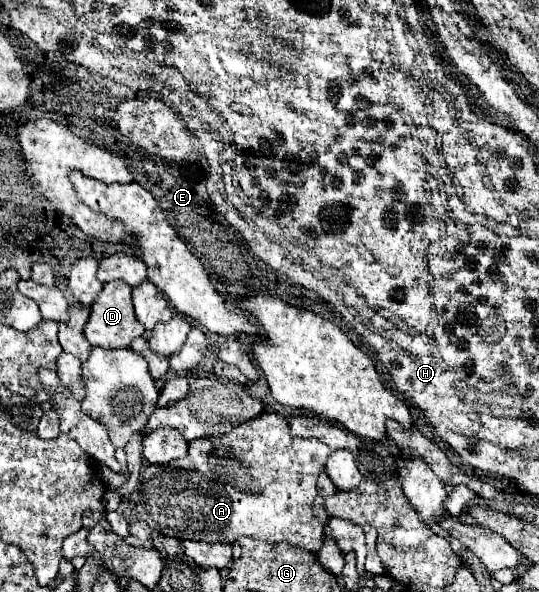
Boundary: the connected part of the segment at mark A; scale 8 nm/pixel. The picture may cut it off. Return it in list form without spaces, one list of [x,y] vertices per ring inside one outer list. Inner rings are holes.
[[[265,411],[261,413],[259,417],[255,419],[249,419],[237,427],[233,427],[231,433],[225,433],[225,435],[219,435],[219,437],[203,437],[203,439],[195,439],[189,443],[189,455],[183,457],[183,459],[175,459],[167,465],[147,465],[143,471],[141,471],[141,477],[139,477],[139,483],[135,487],[135,491],[131,493],[131,501],[135,503],[135,513],[141,521],[151,521],[147,525],[151,525],[153,529],[157,529],[159,533],[163,535],[169,535],[169,537],[177,537],[177,539],[195,539],[195,541],[219,541],[219,543],[233,543],[237,537],[255,537],[255,539],[261,539],[261,541],[287,541],[295,547],[301,547],[305,551],[311,551],[311,553],[317,553],[323,545],[323,539],[325,539],[325,533],[323,533],[323,525],[319,523],[319,519],[315,517],[313,513],[313,501],[317,497],[317,477],[319,477],[319,471],[325,467],[325,461],[329,457],[331,449],[321,443],[321,441],[315,441],[315,439],[299,439],[299,437],[291,437],[289,433],[289,423],[283,415],[275,413],[275,411]]]

